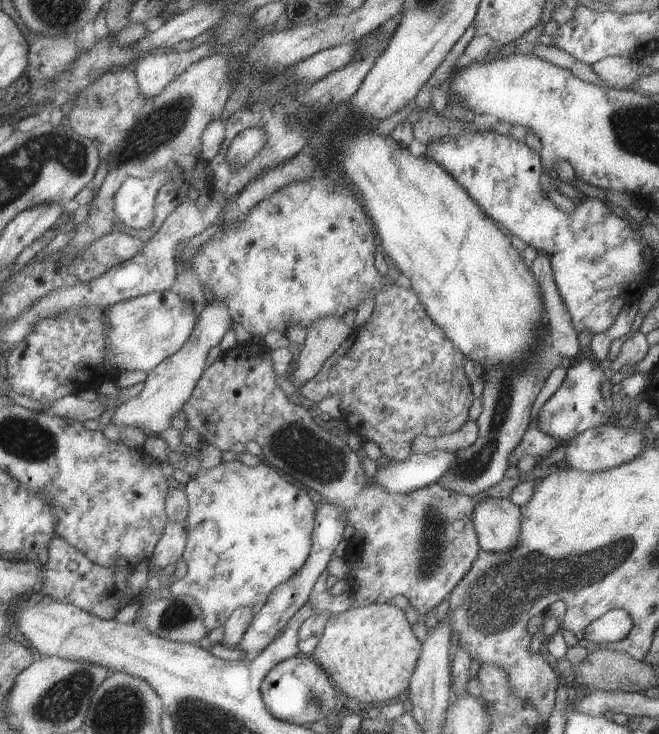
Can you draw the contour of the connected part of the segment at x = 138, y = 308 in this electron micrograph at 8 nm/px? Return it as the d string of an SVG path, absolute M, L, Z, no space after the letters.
M156 291L109 307L105 310L109 323L107 365L110 369L142 370L149 374L186 346L197 327L200 310L201 308L196 308L192 302L173 291Z

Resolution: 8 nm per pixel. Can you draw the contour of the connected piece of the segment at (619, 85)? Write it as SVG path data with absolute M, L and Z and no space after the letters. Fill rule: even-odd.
M622 55L603 58L591 67L600 78L603 78L604 83L617 89L628 90L633 90L634 81L638 78L641 70L636 58Z

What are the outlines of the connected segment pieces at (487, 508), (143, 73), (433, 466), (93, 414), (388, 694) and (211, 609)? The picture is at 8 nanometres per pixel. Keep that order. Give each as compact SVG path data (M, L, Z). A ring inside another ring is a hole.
M486 498L473 508L479 545L488 552L504 552L519 543L523 511L509 498Z
M202 44L200 48L190 51L164 52L163 54L146 54L137 60L136 71L142 94L147 99L159 97L165 88L178 80L196 63L216 54L214 46Z
M433 450L429 453L413 452L408 460L392 460L389 466L378 469L376 481L393 493L409 493L438 483L457 465L457 452L443 450Z
M142 381L134 387L122 389L115 399L99 394L99 397L94 401L85 401L75 394L68 395L66 398L54 402L54 405L51 405L45 411L74 421L95 425L100 416L106 412L106 409L117 408L124 401L129 401L131 398L138 396L146 387L147 384Z
M374 603L357 609L352 608L346 612L332 613L321 610L319 614L331 614L331 617L314 655L328 669L346 696L360 700L375 710L377 702L392 700L404 690L408 690L410 678L413 678L412 672L416 670L422 656L423 646L420 646L418 638L414 636L412 626L404 616L404 610L400 610L400 607L392 603Z
M240 458L231 462L222 462L217 467L214 467L208 471L199 471L197 477L192 477L191 481L187 483L185 488L189 494L189 501L191 504L190 516L186 522L187 529L189 532L189 543L184 553L183 558L187 562L187 575L176 582L173 582L170 586L171 591L175 597L191 597L198 600L200 606L204 609L204 616L208 628L216 630L220 626L225 624L232 618L232 614L236 612L237 608L245 606L258 606L258 603L265 605L273 592L285 583L289 578L298 574L305 564L309 561L310 555L313 553L313 546L315 545L315 530L317 527L317 512L316 502L312 500L312 496L302 490L300 486L292 484L290 480L286 480L286 476L276 470L275 467L268 463L263 463L257 467L248 466L241 461Z

